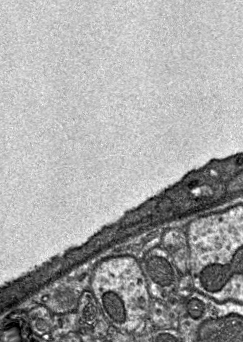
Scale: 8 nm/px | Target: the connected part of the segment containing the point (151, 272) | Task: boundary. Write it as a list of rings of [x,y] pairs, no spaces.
[[[162,246],[149,250],[139,263],[153,300],[165,303],[171,295],[177,293],[181,274]]]

